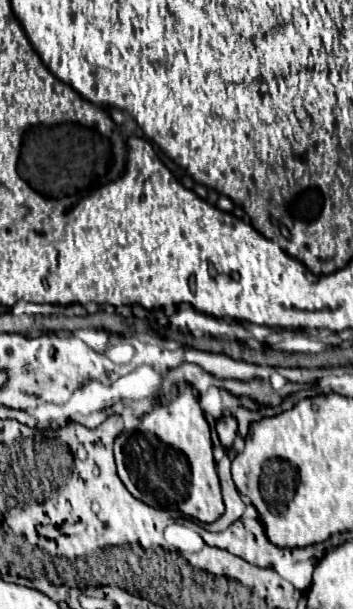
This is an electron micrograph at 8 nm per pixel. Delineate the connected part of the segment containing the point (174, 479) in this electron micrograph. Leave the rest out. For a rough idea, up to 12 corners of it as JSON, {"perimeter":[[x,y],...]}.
{"perimeter":[[190,384],[120,434],[122,484],[200,522],[222,516]]}

